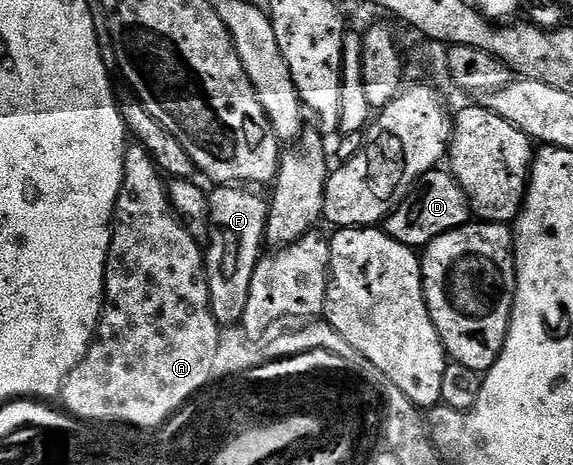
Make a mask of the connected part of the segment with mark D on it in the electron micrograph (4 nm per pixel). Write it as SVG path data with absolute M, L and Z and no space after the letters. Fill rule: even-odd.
M438 168L425 174L413 193L385 219L383 229L386 234L399 240L399 244L424 248L431 240L466 225L470 218L469 201L463 188L459 188L448 169Z

